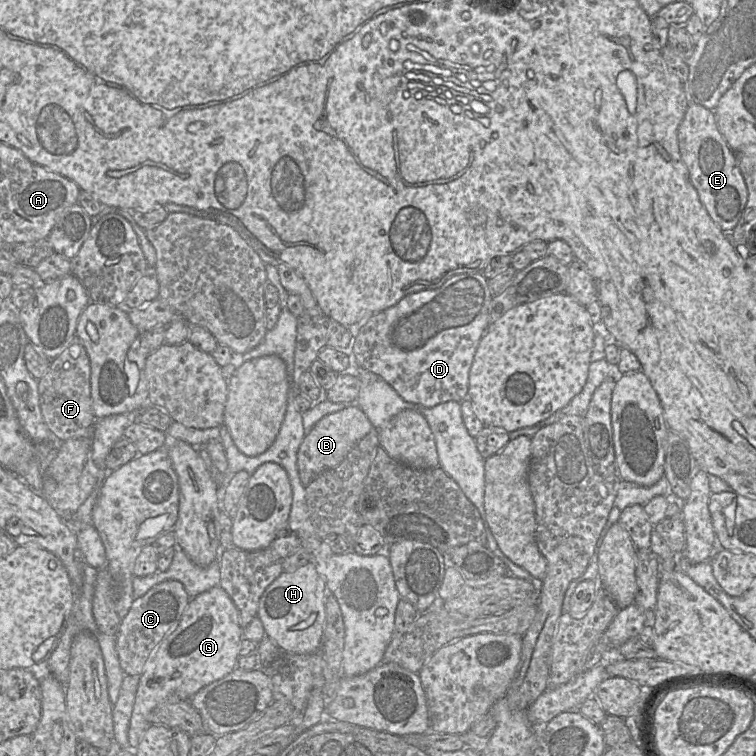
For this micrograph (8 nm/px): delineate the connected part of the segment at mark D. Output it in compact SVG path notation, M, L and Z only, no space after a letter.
M461 273L450 277L438 288L422 290L404 296L397 304L388 309L376 313L361 325L354 327L355 337L349 348L354 367L368 370L384 379L399 395L407 401L424 407L434 407L447 401L461 402L468 398L469 371L474 359L479 342L490 325L490 305L493 294L486 279L481 273Z

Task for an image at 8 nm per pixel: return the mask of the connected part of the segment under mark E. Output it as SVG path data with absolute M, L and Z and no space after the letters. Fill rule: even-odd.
M689 104L677 132L679 151L700 202L722 231L733 231L748 201L748 189L740 172L737 155L726 143L712 110Z

